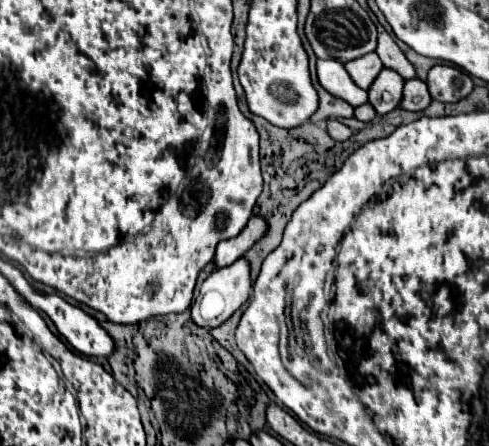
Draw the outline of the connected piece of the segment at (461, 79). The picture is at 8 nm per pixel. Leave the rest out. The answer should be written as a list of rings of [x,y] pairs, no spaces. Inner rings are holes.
[[[441,64],[429,70],[427,86],[431,96],[439,102],[459,102],[473,92],[473,82],[463,70]]]

